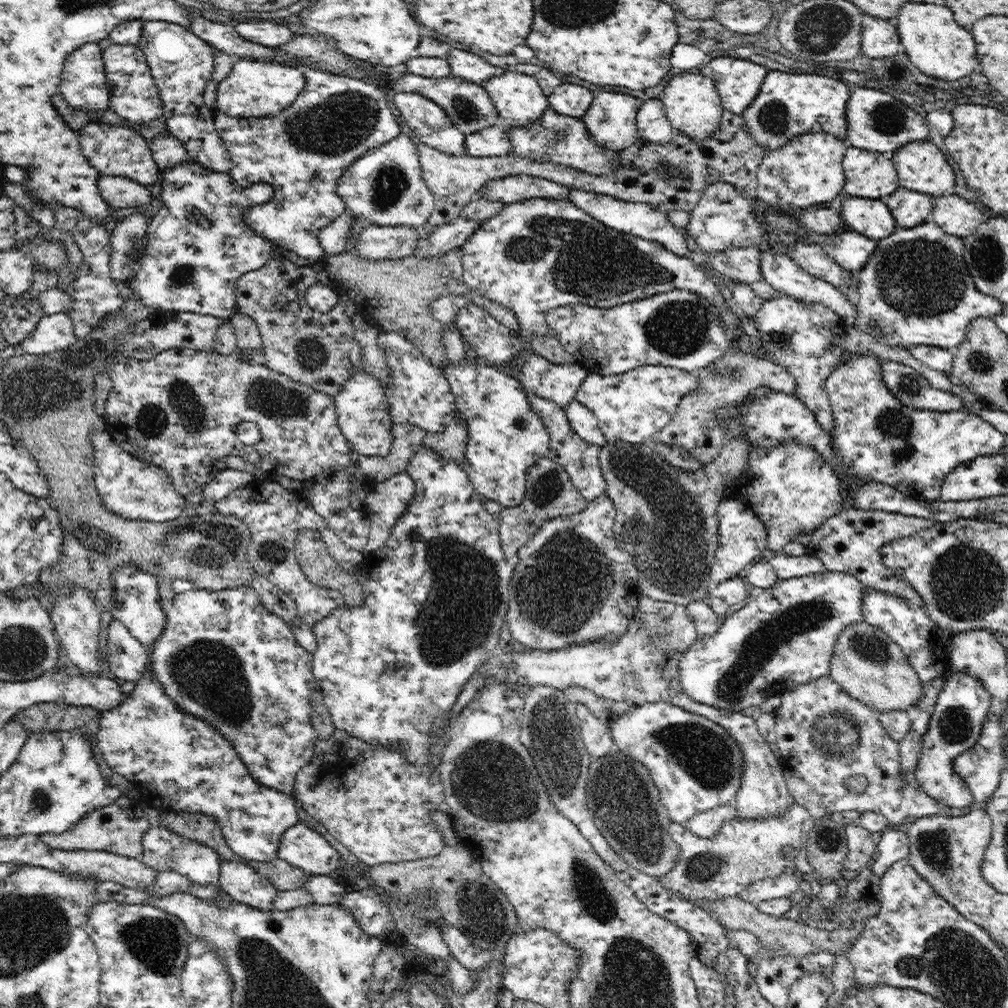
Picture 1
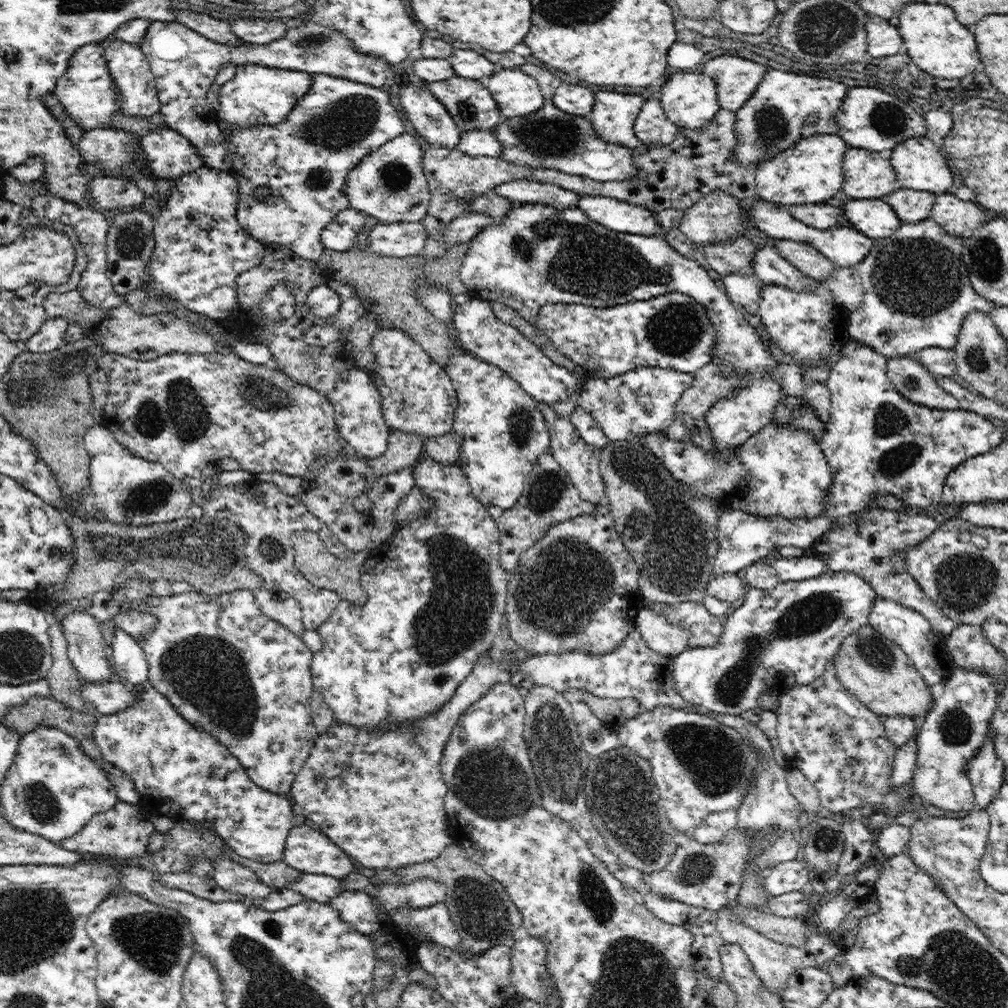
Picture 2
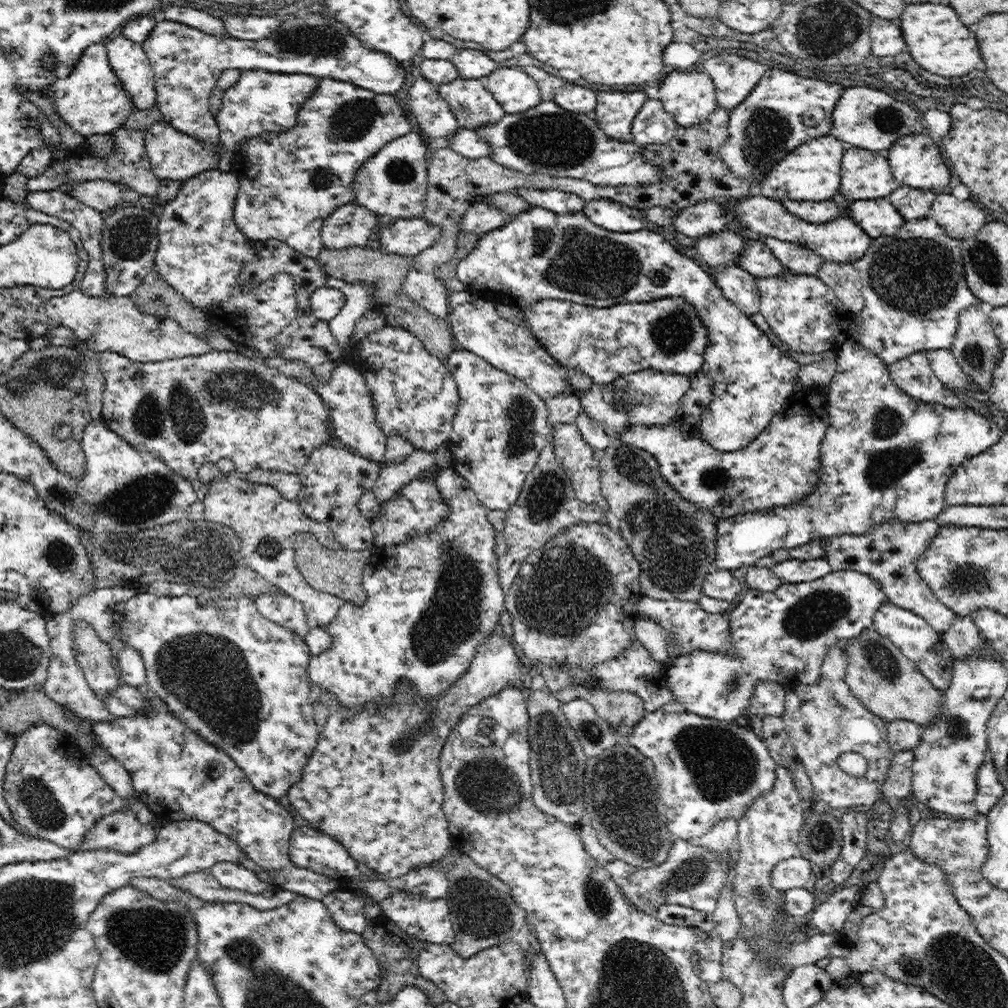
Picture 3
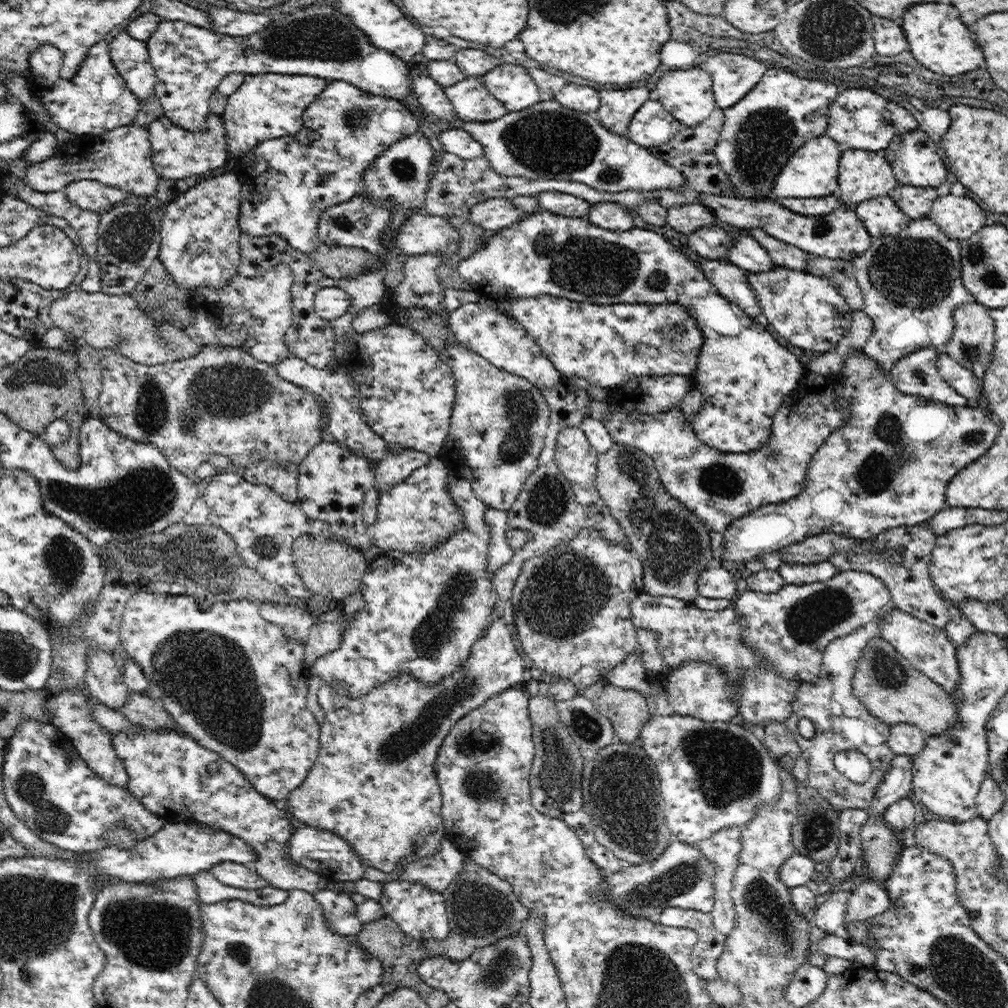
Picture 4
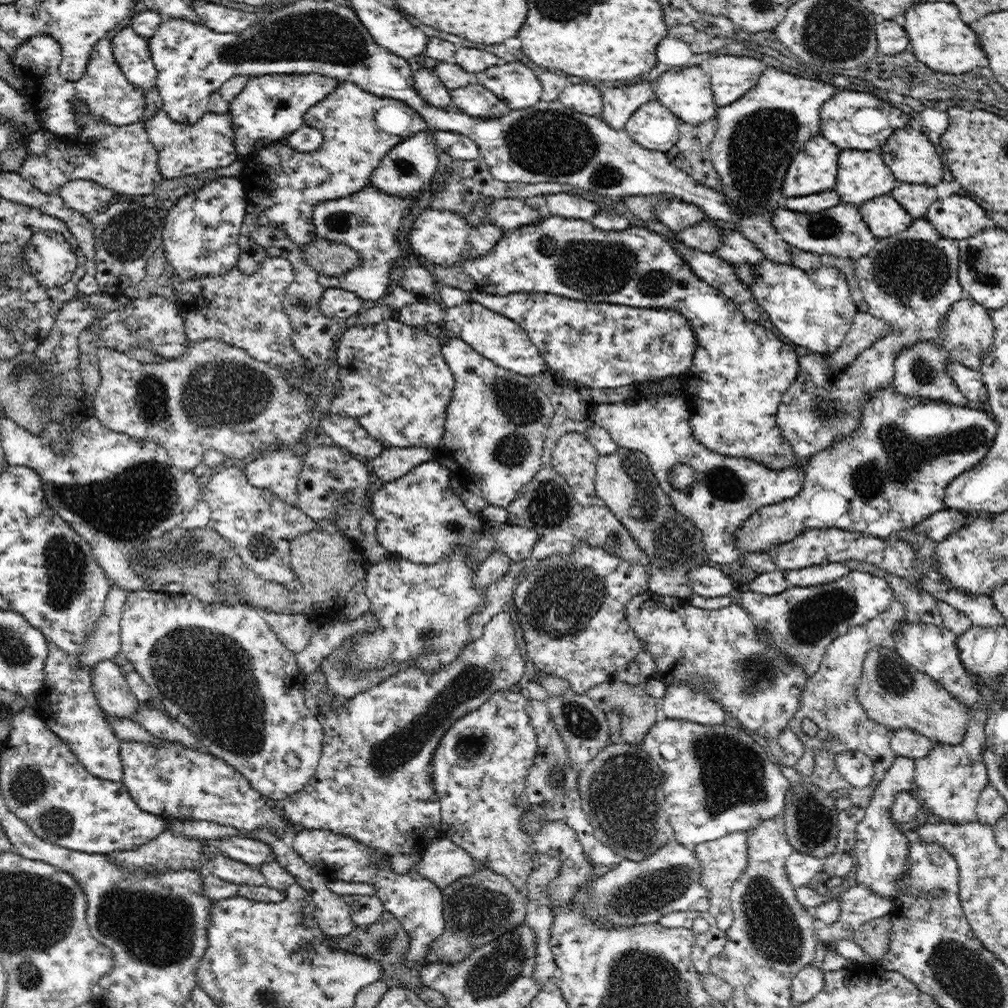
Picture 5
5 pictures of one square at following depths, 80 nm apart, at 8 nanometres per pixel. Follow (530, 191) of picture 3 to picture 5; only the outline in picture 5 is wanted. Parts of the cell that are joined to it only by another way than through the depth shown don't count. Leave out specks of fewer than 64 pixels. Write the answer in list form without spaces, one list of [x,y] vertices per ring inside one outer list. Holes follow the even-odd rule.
[[[567,192],[546,194],[546,208],[550,214],[555,216],[590,222],[592,217],[599,212],[596,202],[587,200],[582,195]]]

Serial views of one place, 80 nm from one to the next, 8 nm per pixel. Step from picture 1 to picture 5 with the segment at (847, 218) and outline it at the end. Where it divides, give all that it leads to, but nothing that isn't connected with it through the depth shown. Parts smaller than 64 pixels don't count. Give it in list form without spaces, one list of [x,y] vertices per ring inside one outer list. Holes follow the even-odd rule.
[[[891,194],[867,200],[858,207],[858,210],[877,240],[906,231],[914,220]]]

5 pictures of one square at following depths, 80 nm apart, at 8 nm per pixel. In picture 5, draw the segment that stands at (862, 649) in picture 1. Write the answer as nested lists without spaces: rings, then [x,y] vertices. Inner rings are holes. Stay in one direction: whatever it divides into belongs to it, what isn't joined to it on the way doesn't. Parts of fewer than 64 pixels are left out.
[[[888,643],[866,652],[856,690],[858,701],[870,719],[889,730],[912,728],[933,743],[960,744],[965,738],[971,708],[958,702],[935,678],[908,664]]]

